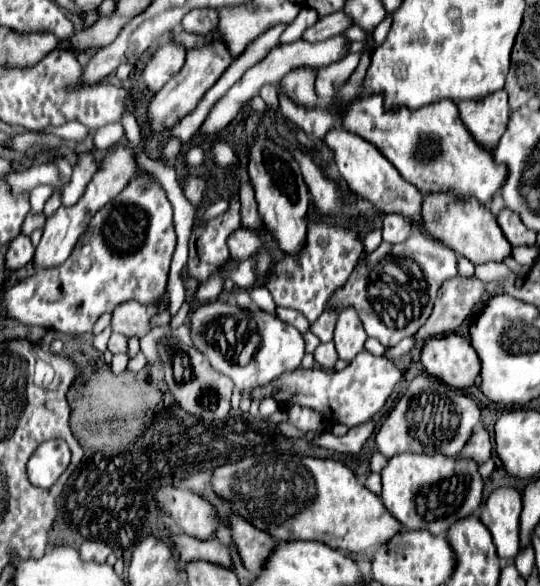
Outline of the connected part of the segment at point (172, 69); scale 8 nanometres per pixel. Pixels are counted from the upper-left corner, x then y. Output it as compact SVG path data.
M171 42L167 46L161 46L143 70L145 84L157 92L175 72L179 72L179 68L183 68L183 60L185 60L183 44Z

